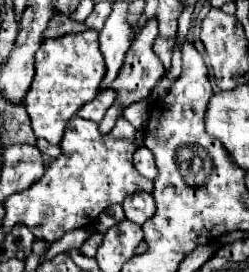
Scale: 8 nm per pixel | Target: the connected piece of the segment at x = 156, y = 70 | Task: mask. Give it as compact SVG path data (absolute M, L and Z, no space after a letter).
M155 21L147 23L147 27L143 27L143 31L137 35L137 39L133 41L131 49L127 51L127 59L125 59L125 63L123 63L123 71L119 73L119 79L115 79L115 83L111 83L111 87L117 91L117 99L115 99L113 107L107 111L105 119L99 123L99 131L101 131L103 135L107 135L107 133L115 127L115 121L123 115L123 109L125 109L125 107L129 107L131 103L137 103L137 101L147 99L149 93L151 93L151 89L155 87L155 83L163 77L165 69L163 69L163 65L159 63L159 57L151 51L151 43L155 41L155 35L157 35L157 33L159 33L157 23L155 23Z

